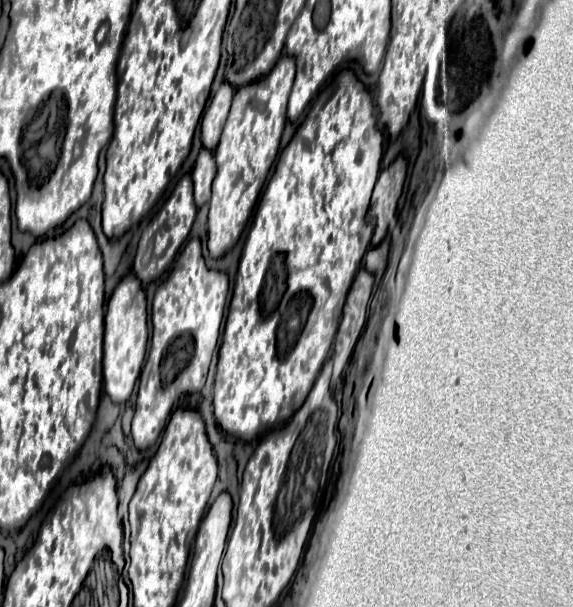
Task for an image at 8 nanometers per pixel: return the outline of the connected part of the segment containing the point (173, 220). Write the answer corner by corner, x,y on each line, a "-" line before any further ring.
185,174
173,188
173,192
169,194
169,198
163,202
161,210
151,218
151,222
147,224
147,228
143,230
141,238
139,238
139,246
137,246
137,256
133,262
133,272
135,276
143,282
149,284
153,278
157,278
159,274
163,274
169,264
173,262
173,256
177,254
177,250
183,246
183,242
189,236
191,224
195,220
195,212
197,206
193,202
193,182
191,182
191,174

